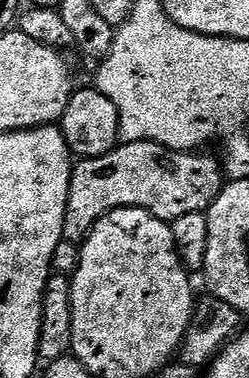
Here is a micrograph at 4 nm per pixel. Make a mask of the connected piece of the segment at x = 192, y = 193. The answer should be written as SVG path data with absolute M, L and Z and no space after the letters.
M128 141L126 143L120 143L115 146L113 151L109 151L105 155L100 157L88 157L80 160L78 164L71 170L71 186L69 187L69 199L67 200L67 210L65 211L65 223L63 224L63 240L74 241L76 243L82 243L87 240L88 235L91 233L92 227L99 222L102 217L107 213L111 213L114 209L144 209L153 214L157 219L161 219L165 222L173 222L177 219L181 219L181 215L193 215L194 213L206 213L208 207L210 207L217 195L221 192L225 184L225 169L215 157L206 157L206 152L203 151L180 151L178 149L166 149L163 145L158 145L152 141Z

